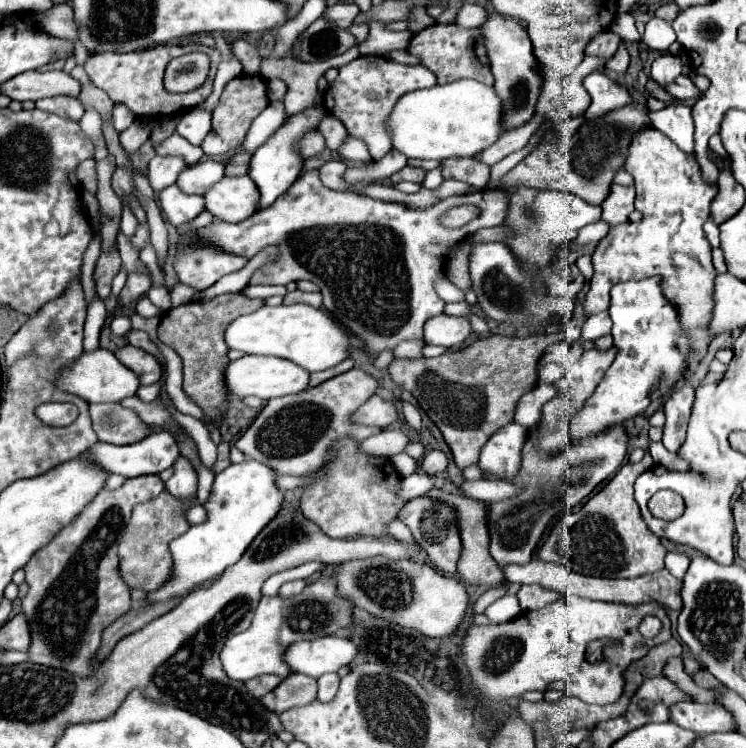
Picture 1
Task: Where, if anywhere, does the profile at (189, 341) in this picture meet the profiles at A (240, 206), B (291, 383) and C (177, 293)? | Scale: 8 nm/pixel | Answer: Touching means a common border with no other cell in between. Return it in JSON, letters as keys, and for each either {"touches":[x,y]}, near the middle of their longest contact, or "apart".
{"A":"apart","B":{"touches":[224,380]},"C":{"touches":[179,305]}}

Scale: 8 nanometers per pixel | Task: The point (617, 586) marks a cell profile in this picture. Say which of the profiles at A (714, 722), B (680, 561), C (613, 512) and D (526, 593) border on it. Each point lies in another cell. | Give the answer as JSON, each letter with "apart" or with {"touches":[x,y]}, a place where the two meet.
{"A":"apart","B":{"touches":[672,574]},"C":{"touches":[594,574]},"D":{"touches":[543,587]}}

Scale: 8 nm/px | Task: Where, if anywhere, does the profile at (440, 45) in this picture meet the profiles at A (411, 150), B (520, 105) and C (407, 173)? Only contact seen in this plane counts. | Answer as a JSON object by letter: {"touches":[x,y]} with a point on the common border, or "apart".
{"A":{"touches":[466,78]},"B":{"touches":[487,56]},"C":"apart"}

